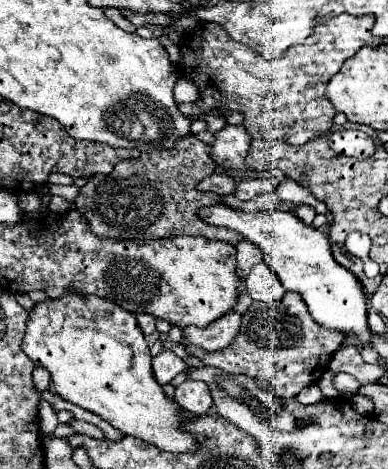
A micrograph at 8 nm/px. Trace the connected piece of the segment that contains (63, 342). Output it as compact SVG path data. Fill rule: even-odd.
M67 293L61 299L51 299L47 303L37 303L29 311L27 331L23 339L25 355L35 363L45 367L51 373L53 389L65 401L79 405L91 413L97 413L101 419L111 423L115 429L123 431L125 435L133 435L145 439L151 445L157 445L161 451L197 451L199 441L195 435L187 433L185 419L181 413L183 409L179 403L169 399L163 387L157 383L151 371L151 353L141 333L141 327L133 313L121 309L119 305L99 299L99 297L81 297L77 293Z

